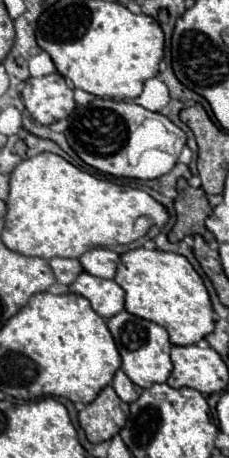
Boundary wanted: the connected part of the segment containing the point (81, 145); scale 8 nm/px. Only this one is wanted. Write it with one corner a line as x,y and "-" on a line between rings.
94,98
88,106
78,106
72,114
70,114
70,126
66,130
66,138
68,144
72,146
72,150
92,168
112,174
112,176
122,176
122,178
140,178
140,180
150,180
150,178
160,178
166,172
170,172
172,168
158,168
154,164
130,164
128,156
126,156
126,144
130,134
146,120
146,118
158,118
164,122
164,126
174,132
178,136
176,140
176,154
180,154
180,150
186,144
186,134
172,124
166,116
150,112
142,106
138,106
136,102
116,102
112,98

